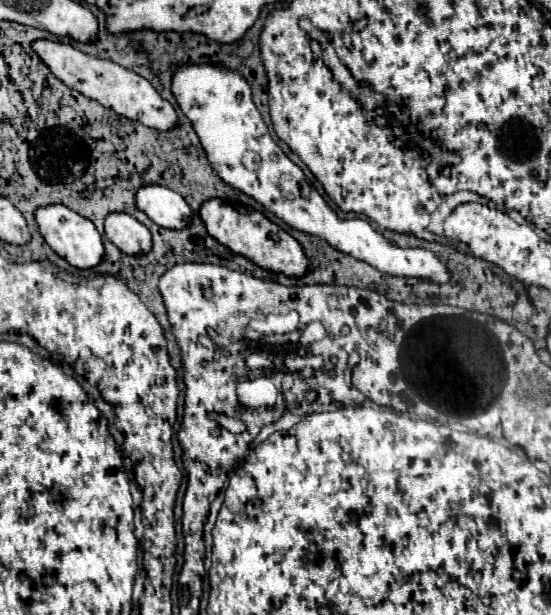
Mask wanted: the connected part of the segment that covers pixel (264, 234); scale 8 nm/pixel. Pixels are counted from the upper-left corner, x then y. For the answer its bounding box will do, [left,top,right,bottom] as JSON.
[200,199,308,277]

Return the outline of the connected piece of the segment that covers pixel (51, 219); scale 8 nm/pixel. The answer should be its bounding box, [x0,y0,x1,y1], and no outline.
[36,205,104,269]

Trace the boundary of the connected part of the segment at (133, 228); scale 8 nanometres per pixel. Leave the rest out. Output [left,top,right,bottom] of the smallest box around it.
[104,213,152,255]

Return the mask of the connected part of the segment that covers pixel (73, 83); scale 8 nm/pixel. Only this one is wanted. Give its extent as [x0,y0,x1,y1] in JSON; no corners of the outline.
[32,39,178,131]

